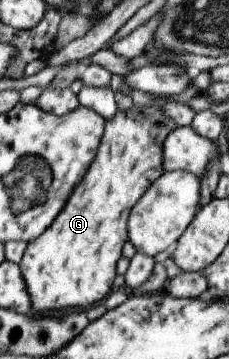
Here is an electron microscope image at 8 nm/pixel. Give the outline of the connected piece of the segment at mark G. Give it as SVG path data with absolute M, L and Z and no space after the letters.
M153 104L120 110L105 120L103 132L91 164L81 180L73 187L64 207L52 223L38 237L27 242L18 263L31 301L31 315L44 315L53 309L84 309L103 301L111 292L115 275L115 263L120 259L121 249L127 240L127 217L136 200L163 172L162 144L166 136L177 127L175 121Z

